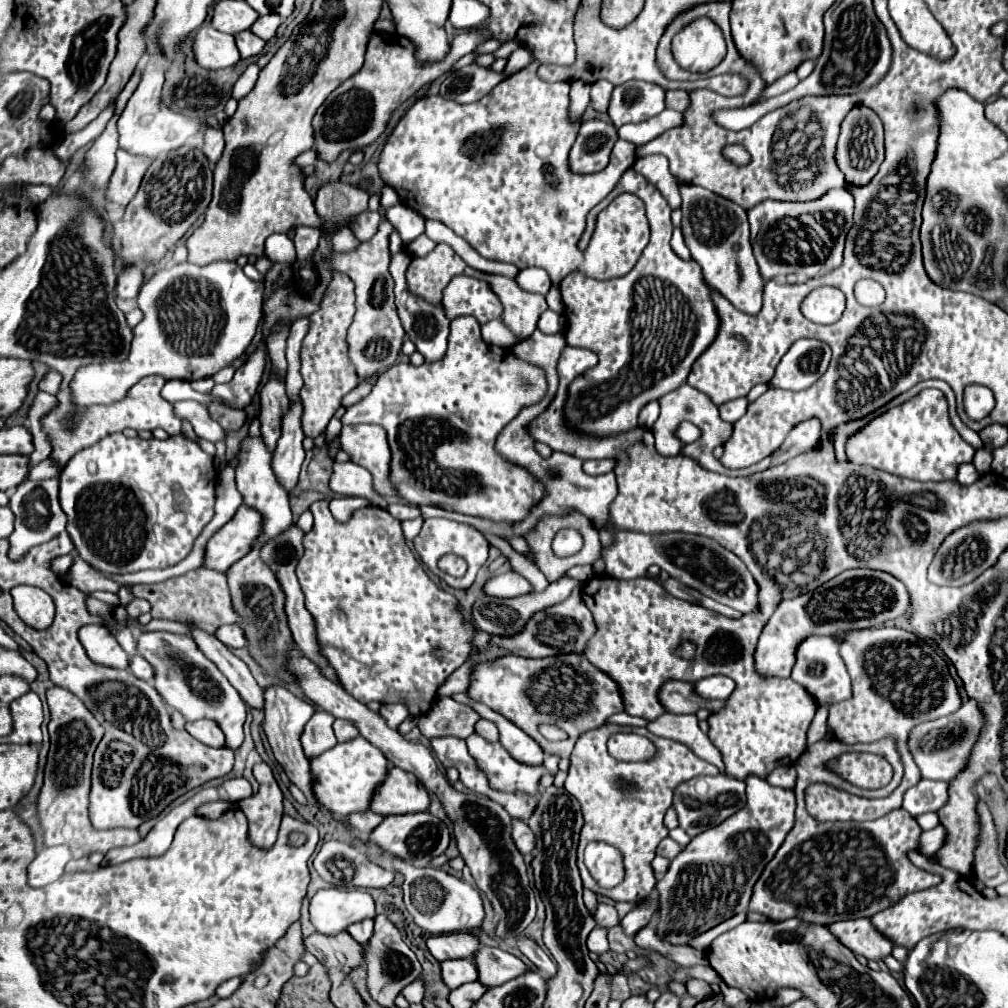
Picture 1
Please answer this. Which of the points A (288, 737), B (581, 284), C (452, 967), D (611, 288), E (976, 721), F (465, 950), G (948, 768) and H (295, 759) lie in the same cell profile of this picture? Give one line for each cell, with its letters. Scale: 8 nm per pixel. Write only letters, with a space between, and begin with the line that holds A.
A H
B D
C
E G
F

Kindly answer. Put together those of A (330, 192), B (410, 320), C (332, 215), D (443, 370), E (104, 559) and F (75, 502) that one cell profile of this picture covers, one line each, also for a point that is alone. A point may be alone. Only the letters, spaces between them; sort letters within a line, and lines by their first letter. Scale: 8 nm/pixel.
A C
B
D
E F

